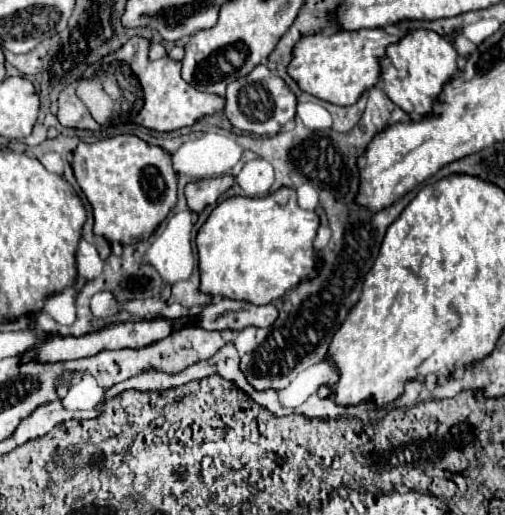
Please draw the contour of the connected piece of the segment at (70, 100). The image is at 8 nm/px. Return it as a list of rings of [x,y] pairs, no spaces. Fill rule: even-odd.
[[[69,85],[59,93],[59,113],[57,119],[65,127],[79,127],[89,131],[99,131],[101,125],[91,117],[89,109],[75,95],[75,85]]]

